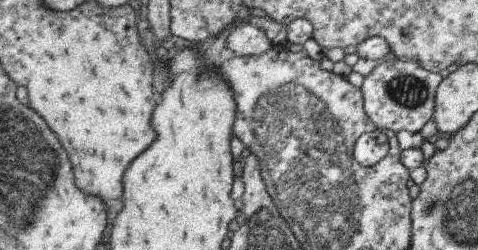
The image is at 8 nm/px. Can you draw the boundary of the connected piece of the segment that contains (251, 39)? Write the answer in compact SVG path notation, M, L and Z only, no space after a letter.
M245 19L230 35L227 46L238 56L264 55L273 46L268 34Z

